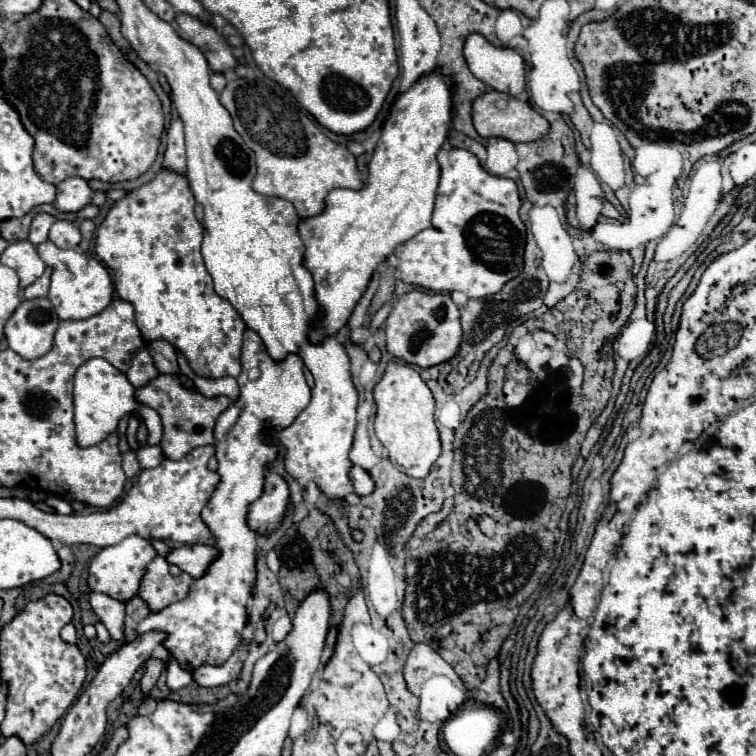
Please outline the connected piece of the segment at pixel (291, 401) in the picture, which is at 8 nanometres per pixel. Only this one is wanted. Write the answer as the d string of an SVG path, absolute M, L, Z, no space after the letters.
M252 330L244 332L242 374L238 376L238 384L240 384L238 400L234 400L232 406L228 406L216 420L216 428L214 428L216 454L214 456L218 460L216 472L220 474L220 482L216 484L212 496L208 498L202 510L202 520L210 528L220 554L210 562L204 576L192 582L190 592L184 600L174 602L158 612L152 612L138 624L138 632L164 632L166 638L162 646L170 652L170 656L186 672L194 672L196 668L206 666L206 664L214 664L214 666L224 664L242 640L242 630L248 622L246 604L252 594L254 580L256 580L256 548L258 548L256 532L248 526L248 508L252 502L260 498L264 490L264 482L266 482L264 474L268 466L278 458L276 444L266 442L264 438L266 438L266 432L280 432L288 428L296 420L296 416L310 404L310 386L306 384L306 378L304 378L302 358L298 354L288 354L284 360L270 358L270 354L264 348L262 338Z

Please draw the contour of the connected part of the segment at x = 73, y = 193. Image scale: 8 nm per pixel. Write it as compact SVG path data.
M66 178L56 186L56 208L62 212L78 212L86 204L90 204L92 194L94 192L84 178Z

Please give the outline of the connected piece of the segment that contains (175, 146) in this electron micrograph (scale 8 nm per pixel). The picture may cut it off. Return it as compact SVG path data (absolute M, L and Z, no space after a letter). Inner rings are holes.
M174 118L168 128L168 148L164 154L164 168L176 172L186 170L186 152L184 152L184 124L180 118Z

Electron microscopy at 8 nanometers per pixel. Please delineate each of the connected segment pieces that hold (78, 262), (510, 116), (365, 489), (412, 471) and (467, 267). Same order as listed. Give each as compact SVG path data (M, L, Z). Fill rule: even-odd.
M50 240L38 244L36 250L38 250L38 256L46 262L46 266L54 270L48 298L56 308L56 314L60 316L60 320L86 320L90 316L100 314L110 304L114 286L108 270L98 260L88 258L86 254L80 254L76 250L60 250Z
M488 90L482 96L478 96L472 104L472 124L476 128L476 132L484 138L490 136L498 136L498 138L506 138L510 142L532 142L542 138L548 132L548 120L538 114L528 102L512 96L512 94L504 94L504 92L496 92L496 90Z
M354 466L354 468L350 470L350 482L352 482L354 492L356 492L358 496L366 496L366 494L372 492L372 488L374 488L372 478L368 476L368 472L362 470L362 468L358 468L358 466Z
M390 362L374 388L374 400L378 408L374 418L376 436L388 450L390 462L408 476L424 478L440 456L440 440L434 426L434 396L430 388L408 364Z
M442 148L438 152L438 164L442 176L436 192L432 226L394 250L400 260L398 270L402 280L434 292L460 290L470 298L496 294L524 267L524 224L518 214L518 188L510 178L488 174L476 156L462 148ZM492 248L514 248L515 262L507 270L488 266L484 262L484 254Z

